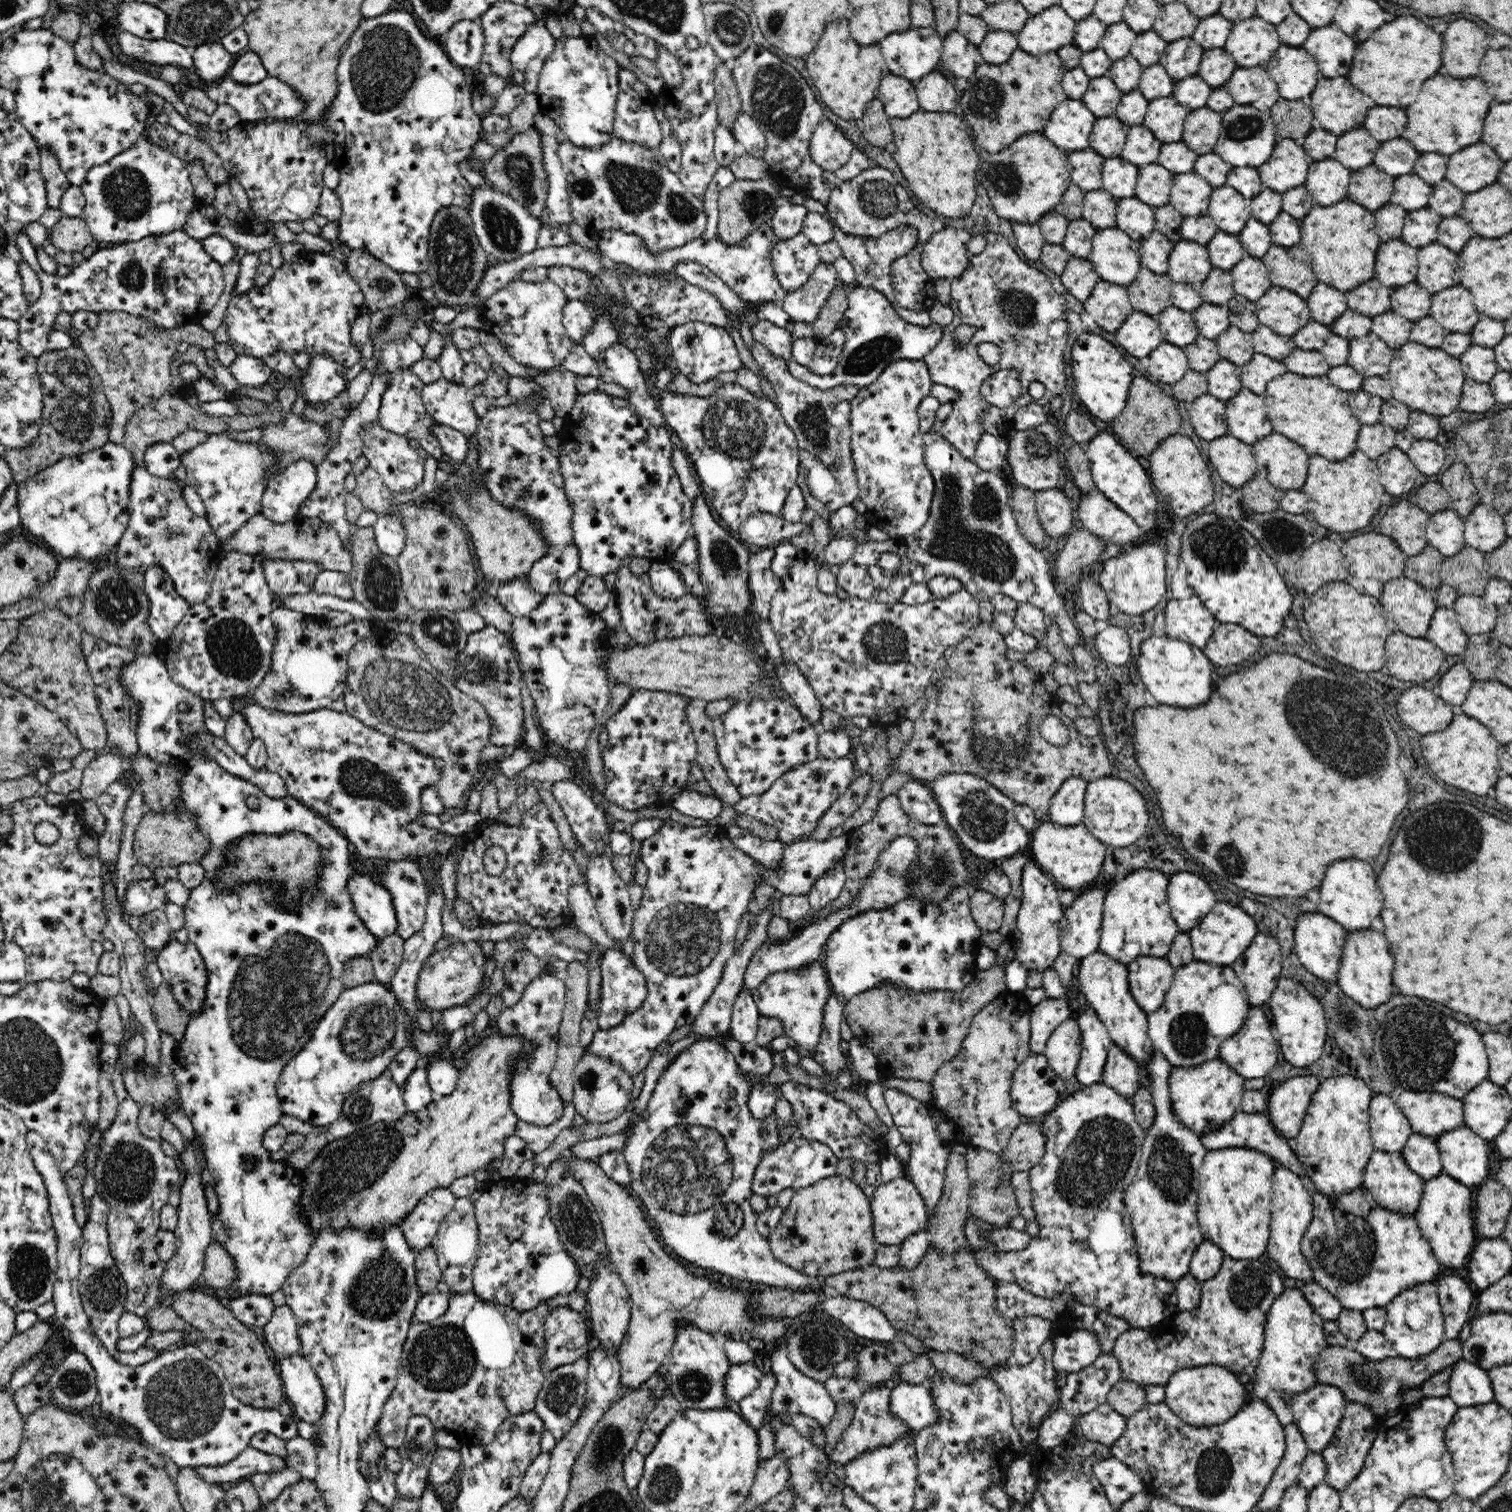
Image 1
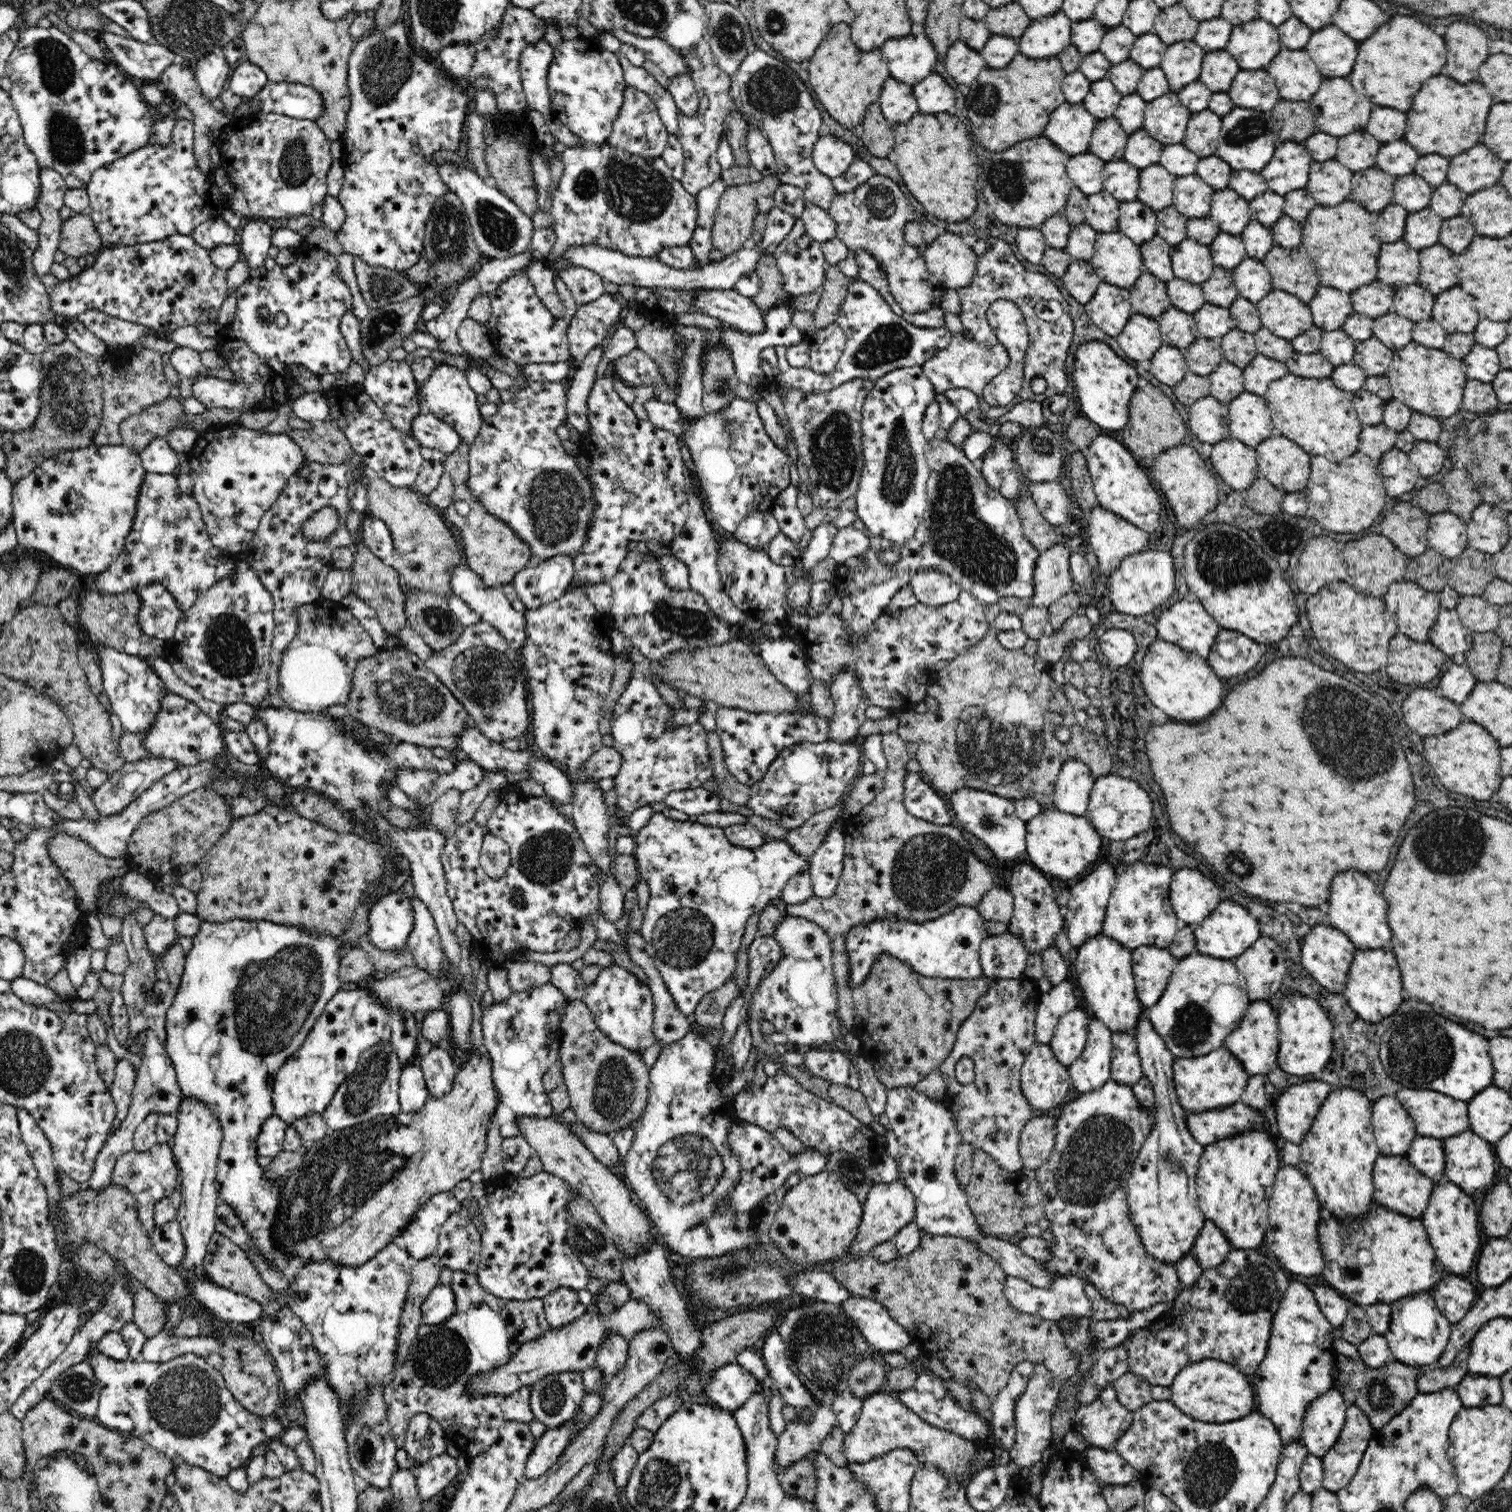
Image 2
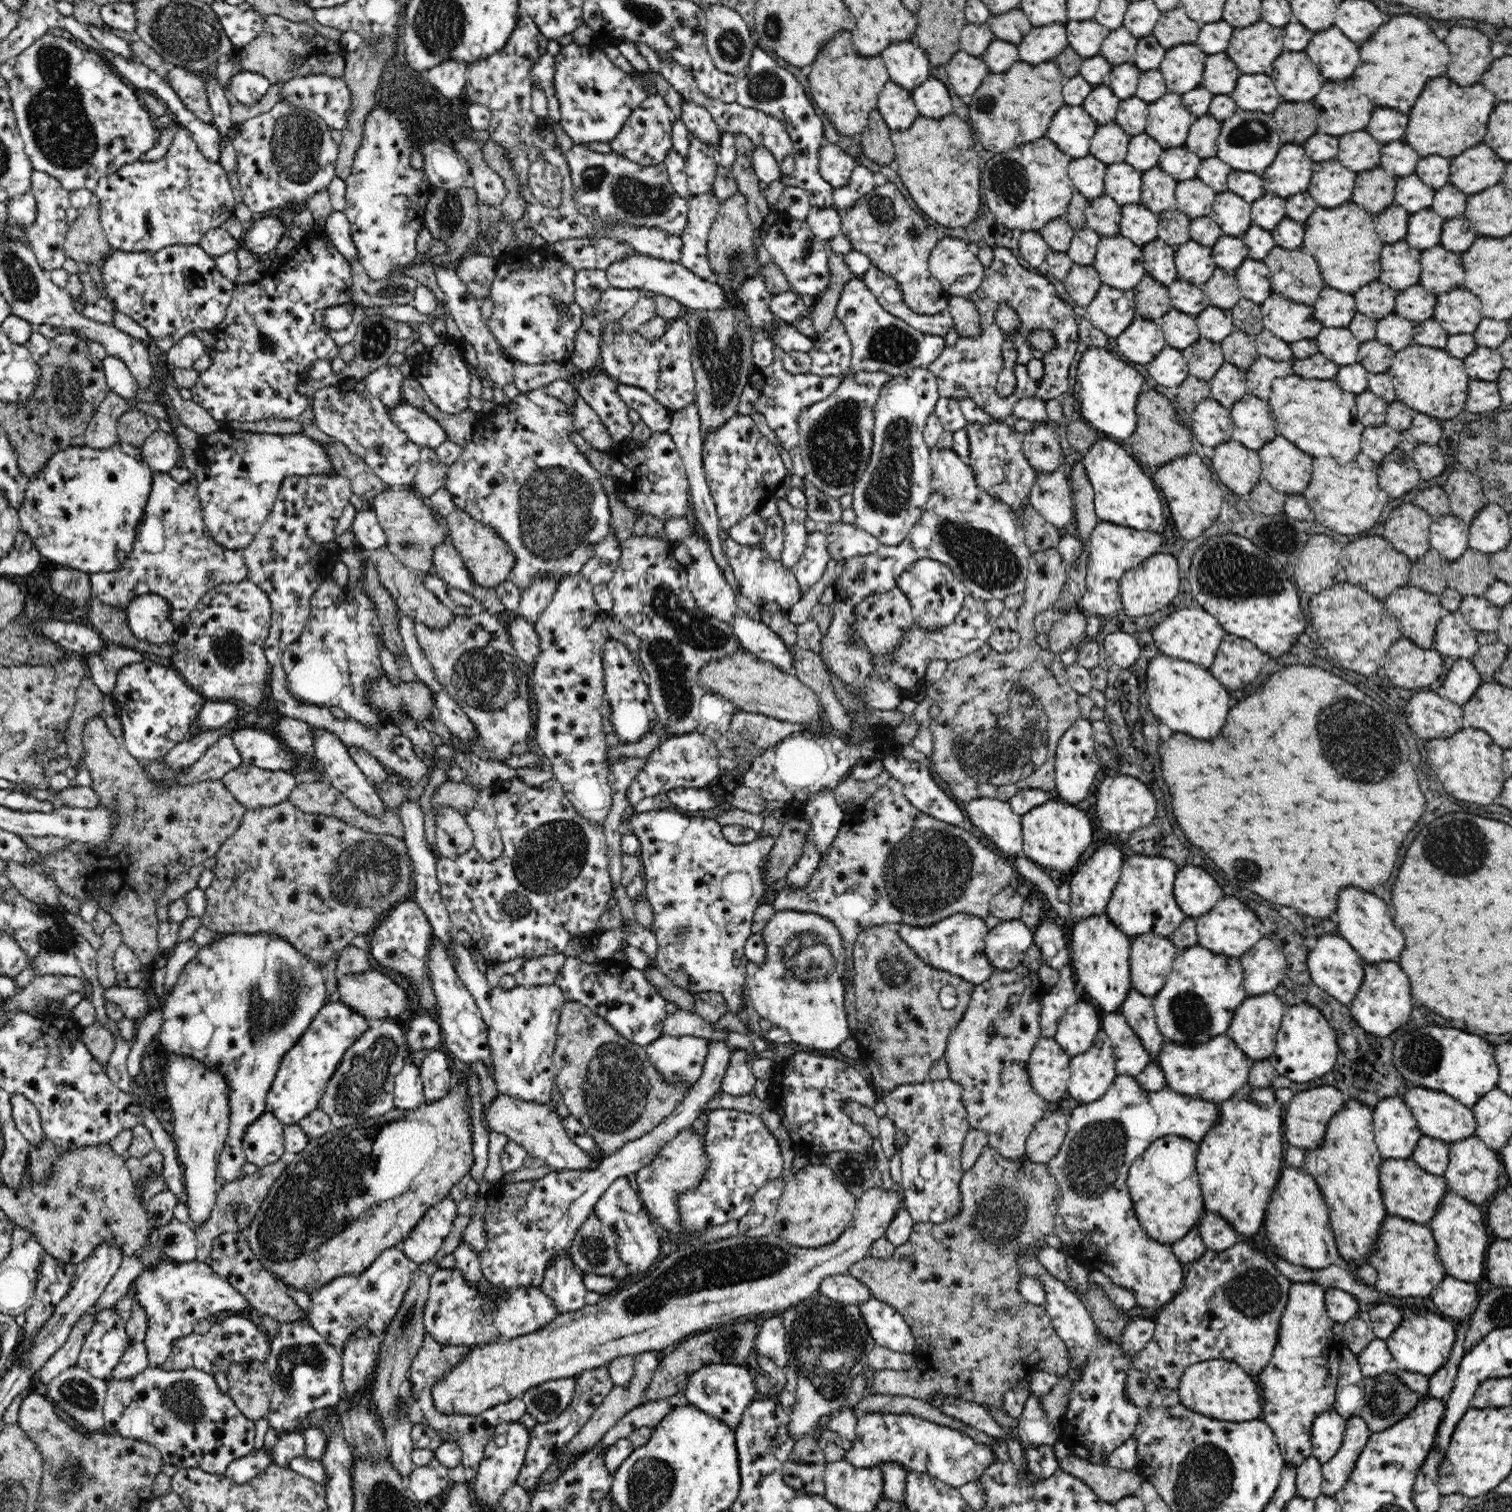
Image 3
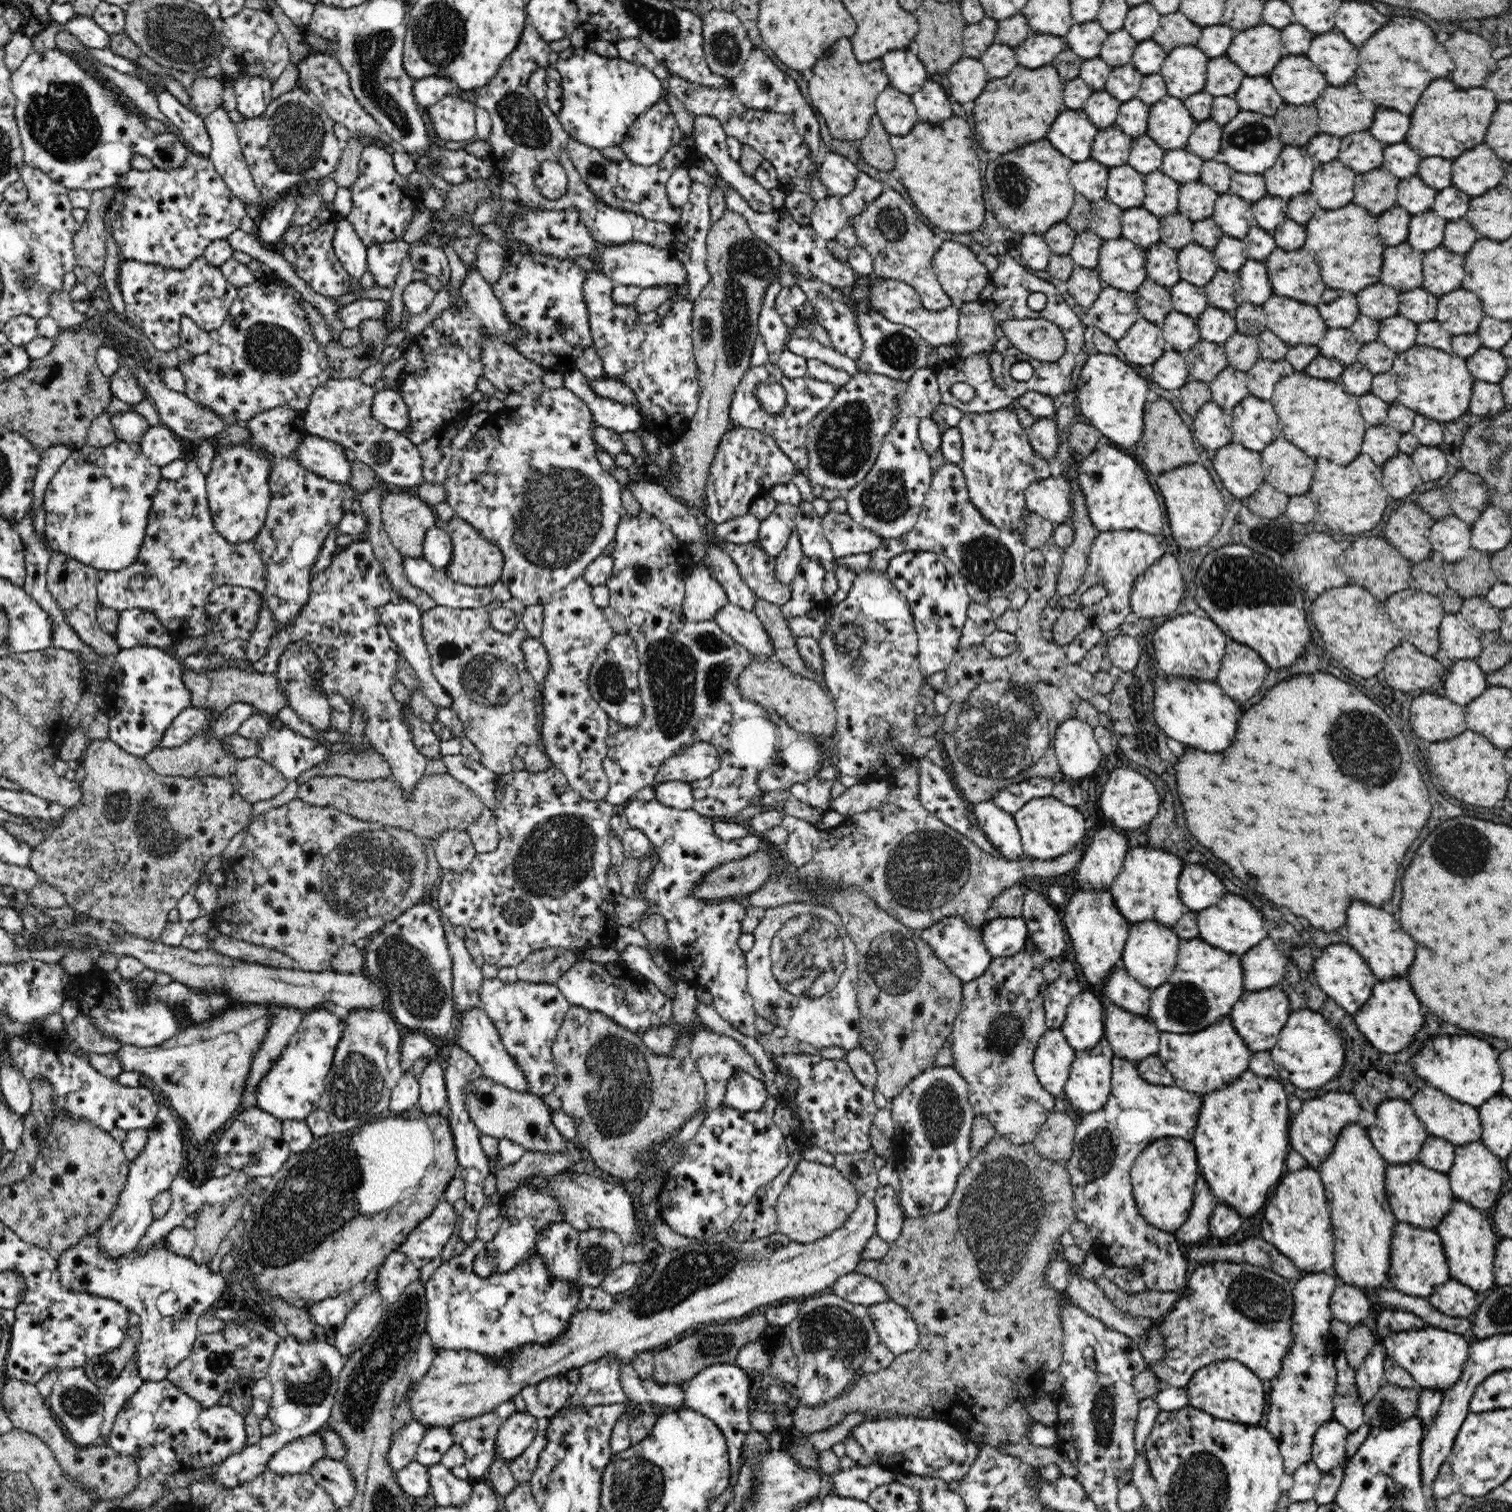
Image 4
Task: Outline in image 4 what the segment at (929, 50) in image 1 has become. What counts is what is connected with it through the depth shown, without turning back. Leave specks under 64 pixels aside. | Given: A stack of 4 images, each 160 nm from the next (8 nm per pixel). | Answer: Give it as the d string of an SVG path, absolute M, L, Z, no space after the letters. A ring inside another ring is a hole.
M914 48L894 49L882 56L889 85L907 95L914 94L931 76L918 59Z

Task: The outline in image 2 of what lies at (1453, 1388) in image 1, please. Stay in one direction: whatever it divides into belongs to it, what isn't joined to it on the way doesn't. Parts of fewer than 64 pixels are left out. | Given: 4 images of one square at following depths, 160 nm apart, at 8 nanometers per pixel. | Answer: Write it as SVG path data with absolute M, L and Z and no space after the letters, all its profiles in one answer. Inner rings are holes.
M1465 1375L1457 1389L1466 1408L1500 1405L1503 1399L1500 1377Z

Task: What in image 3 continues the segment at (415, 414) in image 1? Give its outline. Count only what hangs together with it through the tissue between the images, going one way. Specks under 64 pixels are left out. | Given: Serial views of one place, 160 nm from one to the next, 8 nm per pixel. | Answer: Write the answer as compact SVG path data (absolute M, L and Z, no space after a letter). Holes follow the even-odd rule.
M382 365L367 374L363 381L370 394L379 398L387 408L402 402L402 380L404 376L398 366Z

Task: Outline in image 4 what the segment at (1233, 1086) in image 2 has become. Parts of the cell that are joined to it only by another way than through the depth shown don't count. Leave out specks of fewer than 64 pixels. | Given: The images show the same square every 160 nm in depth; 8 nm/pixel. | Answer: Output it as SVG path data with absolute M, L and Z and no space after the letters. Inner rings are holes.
M1229 1014L1222 1016L1218 1022L1210 1024L1208 1028L1202 1028L1200 1032L1178 1034L1160 1031L1159 1037L1157 1055L1172 1073L1174 1084L1197 1095L1208 1094L1236 1080L1244 1070L1249 1069L1249 1062L1253 1055L1234 1028Z

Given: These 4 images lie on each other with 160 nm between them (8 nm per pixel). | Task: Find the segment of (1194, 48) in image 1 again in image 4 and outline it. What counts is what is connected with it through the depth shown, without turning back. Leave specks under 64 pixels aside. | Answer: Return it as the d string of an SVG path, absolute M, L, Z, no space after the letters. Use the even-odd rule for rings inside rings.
M1180 45L1173 48L1159 72L1163 76L1167 94L1184 100L1204 90L1209 60L1209 56L1197 46Z

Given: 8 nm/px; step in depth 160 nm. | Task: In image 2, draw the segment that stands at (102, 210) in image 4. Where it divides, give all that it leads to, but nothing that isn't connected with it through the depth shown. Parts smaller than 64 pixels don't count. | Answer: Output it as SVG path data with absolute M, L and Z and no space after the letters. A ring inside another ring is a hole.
M88 212L78 213L64 223L61 236L59 251L76 259L97 255L107 246Z

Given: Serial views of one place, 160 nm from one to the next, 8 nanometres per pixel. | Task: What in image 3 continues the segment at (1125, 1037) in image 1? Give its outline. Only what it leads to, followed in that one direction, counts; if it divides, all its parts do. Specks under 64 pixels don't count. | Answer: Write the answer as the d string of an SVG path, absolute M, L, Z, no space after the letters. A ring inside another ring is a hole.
M1108 913L1090 914L1073 921L1071 942L1068 948L1071 966L1080 990L1088 994L1101 1013L1120 1011L1120 1006L1132 987L1130 978L1131 937L1124 934L1111 920Z

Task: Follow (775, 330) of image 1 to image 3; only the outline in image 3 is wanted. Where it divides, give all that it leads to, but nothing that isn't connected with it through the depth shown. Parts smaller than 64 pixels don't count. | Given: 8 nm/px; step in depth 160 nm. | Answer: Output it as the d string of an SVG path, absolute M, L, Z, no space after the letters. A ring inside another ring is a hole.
M636 253L623 260L608 265L605 270L609 284L613 288L634 289L640 293L650 291L655 295L664 295L674 298L685 309L685 312L702 310L716 310L728 304L728 296L714 281L706 281L694 275L680 262L668 262L662 259L654 259L650 255Z

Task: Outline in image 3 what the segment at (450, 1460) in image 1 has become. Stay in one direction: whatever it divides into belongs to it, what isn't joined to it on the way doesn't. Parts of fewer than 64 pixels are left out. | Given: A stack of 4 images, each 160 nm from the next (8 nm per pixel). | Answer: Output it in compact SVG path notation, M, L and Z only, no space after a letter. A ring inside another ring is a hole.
M438 1459L430 1464L415 1466L408 1476L408 1487L416 1500L427 1503L438 1492L448 1488L451 1480L451 1470L440 1464Z

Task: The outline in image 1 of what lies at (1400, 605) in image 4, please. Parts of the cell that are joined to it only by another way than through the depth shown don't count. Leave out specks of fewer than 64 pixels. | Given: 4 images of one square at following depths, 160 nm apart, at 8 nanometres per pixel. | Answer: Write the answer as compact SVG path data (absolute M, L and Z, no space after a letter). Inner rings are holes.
M1404 576L1389 580L1379 599L1386 616L1396 623L1396 630L1414 638L1427 635L1437 609L1437 591L1426 589Z

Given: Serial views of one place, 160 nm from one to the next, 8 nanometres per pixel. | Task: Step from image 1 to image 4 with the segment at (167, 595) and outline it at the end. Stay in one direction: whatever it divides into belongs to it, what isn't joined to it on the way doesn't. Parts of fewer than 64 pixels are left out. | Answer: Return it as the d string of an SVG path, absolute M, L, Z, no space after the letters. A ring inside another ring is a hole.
M143 609L119 611L119 620L113 636L121 649L136 646L169 648L176 639L162 627L154 614Z

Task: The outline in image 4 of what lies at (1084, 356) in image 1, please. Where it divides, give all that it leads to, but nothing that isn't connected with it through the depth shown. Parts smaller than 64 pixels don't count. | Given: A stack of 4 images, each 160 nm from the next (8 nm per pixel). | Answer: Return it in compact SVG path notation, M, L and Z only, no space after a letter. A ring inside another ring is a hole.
M1110 354L1088 357L1077 380L1078 402L1087 422L1122 448L1134 448L1142 438L1146 392L1146 375L1138 376L1128 362Z

